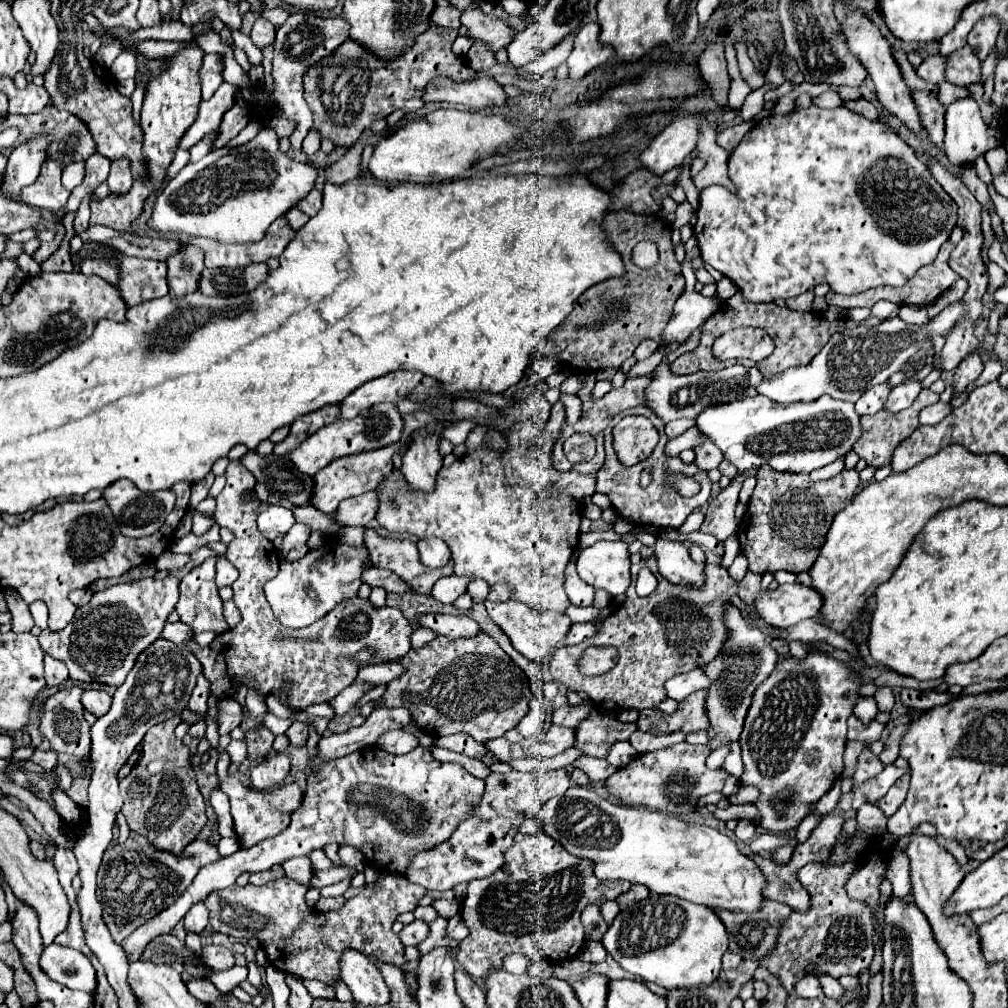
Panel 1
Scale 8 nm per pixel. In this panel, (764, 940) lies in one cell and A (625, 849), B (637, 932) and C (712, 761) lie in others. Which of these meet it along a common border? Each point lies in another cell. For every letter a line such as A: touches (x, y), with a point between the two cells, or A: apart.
A: touches (741, 911)
B: touches (724, 927)
C: apart

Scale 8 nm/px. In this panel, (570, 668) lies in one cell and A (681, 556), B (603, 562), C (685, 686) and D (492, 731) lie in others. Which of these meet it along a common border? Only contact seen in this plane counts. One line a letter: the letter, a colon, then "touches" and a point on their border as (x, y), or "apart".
A: touches (679, 583)
B: touches (631, 579)
C: touches (675, 675)
D: apart

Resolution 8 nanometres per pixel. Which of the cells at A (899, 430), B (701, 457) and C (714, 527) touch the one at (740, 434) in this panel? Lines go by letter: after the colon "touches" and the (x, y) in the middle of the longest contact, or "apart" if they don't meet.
A: touches (861, 433)
B: touches (714, 444)
C: touches (747, 470)

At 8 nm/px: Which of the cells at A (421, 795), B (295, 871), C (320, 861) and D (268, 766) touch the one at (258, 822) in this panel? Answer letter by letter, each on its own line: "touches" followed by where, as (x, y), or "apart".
A: touches (281, 831)
B: apart
C: apart
D: touches (254, 788)

